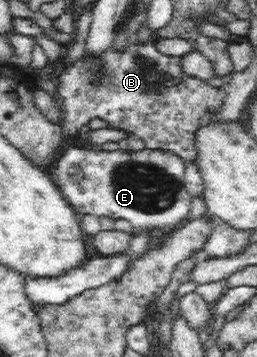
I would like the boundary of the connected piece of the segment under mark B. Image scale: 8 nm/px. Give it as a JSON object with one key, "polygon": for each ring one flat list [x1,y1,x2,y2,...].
{"polygon":[[135,41,129,42,127,48,123,50,117,50,111,45,101,54,84,54,59,67,55,81,65,108,65,119,62,125,63,140,77,138,79,128,83,124,88,124,92,118,101,118,107,122,110,129,121,131,124,135,131,133,141,137,145,142,145,149,169,150,180,155,187,162,193,162,197,158,194,146,195,130,215,118,227,98,225,85,211,86,209,82,197,76,185,74,183,58,166,56,151,42,148,45]]}

